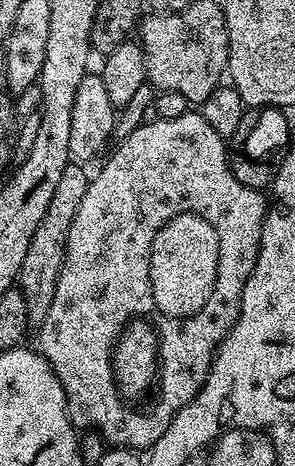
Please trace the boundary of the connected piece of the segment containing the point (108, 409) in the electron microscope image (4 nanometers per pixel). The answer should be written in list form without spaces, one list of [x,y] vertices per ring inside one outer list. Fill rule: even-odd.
[[[190,110],[179,118],[143,123],[118,144],[121,145],[108,153],[109,161],[98,170],[97,176],[95,172],[90,179],[87,194],[83,194],[83,202],[79,202],[77,207],[75,222],[71,222],[65,261],[59,282],[55,286],[55,299],[51,301],[51,310],[47,310],[47,318],[39,325],[39,351],[55,370],[65,391],[69,411],[75,414],[80,423],[82,420],[89,424],[85,426],[100,432],[106,445],[148,450],[155,442],[159,442],[159,438],[163,438],[163,434],[167,434],[171,418],[175,418],[175,414],[179,414],[179,410],[183,410],[183,406],[187,406],[187,402],[191,402],[199,394],[203,382],[207,382],[207,374],[211,370],[217,349],[235,326],[241,309],[243,286],[247,286],[247,278],[251,278],[251,270],[255,270],[259,254],[267,196],[264,191],[243,186],[243,182],[235,178],[235,174],[229,169],[230,153],[225,152],[226,141],[215,134],[211,126],[207,126],[207,118],[203,118],[200,111]],[[181,212],[196,212],[198,216],[211,222],[211,226],[215,226],[215,234],[219,234],[219,270],[215,286],[211,290],[211,298],[207,298],[200,312],[182,320],[166,319],[165,325],[159,328],[159,340],[163,345],[165,397],[153,400],[142,408],[132,408],[129,405],[132,403],[127,402],[126,397],[118,392],[113,379],[113,346],[126,324],[134,318],[148,317],[148,312],[154,311],[153,288],[149,285],[151,246],[155,242],[155,234],[159,234],[162,226]],[[195,318],[219,318],[219,342],[203,340],[203,350],[175,350],[187,348],[185,342],[193,340],[197,322]]]

